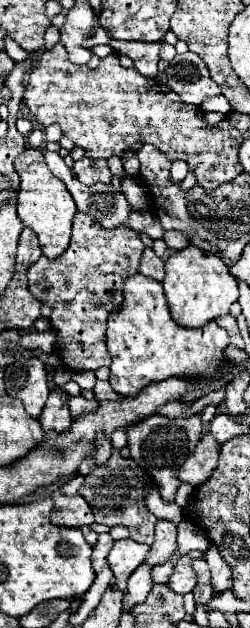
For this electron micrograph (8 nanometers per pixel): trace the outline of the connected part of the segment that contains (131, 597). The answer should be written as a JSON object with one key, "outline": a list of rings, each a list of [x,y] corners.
{"outline":[[[141,564],[129,578],[127,582],[127,594],[123,598],[123,610],[129,610],[131,606],[135,604],[141,604],[145,602],[147,594],[151,592],[153,588],[153,578],[151,578],[151,566],[145,566]]]}

